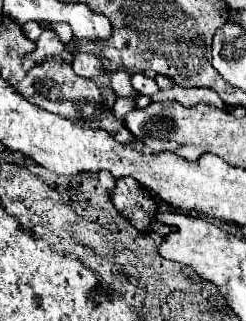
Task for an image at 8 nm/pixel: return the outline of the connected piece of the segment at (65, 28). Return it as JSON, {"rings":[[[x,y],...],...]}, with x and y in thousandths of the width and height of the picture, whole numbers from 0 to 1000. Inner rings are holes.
{"rings":[[[175,69],[175,81],[215,87],[224,106],[232,106],[232,118],[240,118],[256,137],[272,137],[272,131],[297,118],[297,100],[289,100],[280,75],[256,75],[256,69],[240,69],[240,75],[183,75],[183,69]]]}

